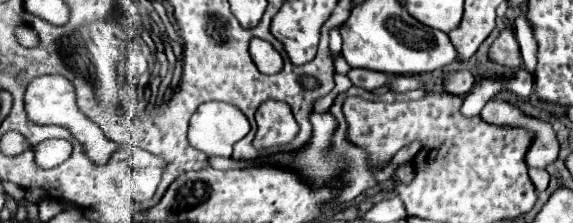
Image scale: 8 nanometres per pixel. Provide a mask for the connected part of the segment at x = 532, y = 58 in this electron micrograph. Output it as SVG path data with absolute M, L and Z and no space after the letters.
M520 16L516 20L516 38L520 44L520 54L522 54L522 62L526 66L528 72L534 72L536 68L536 40L532 36L532 26L528 26L526 16Z

